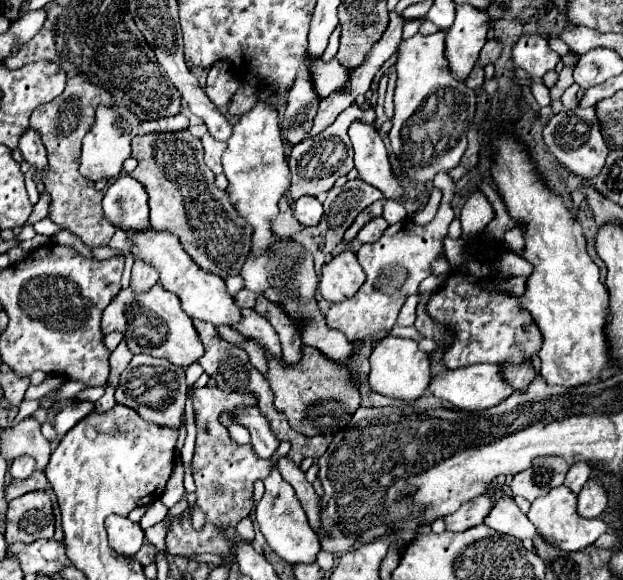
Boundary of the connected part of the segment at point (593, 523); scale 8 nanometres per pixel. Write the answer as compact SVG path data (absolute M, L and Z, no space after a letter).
M566 486L552 488L546 496L534 500L532 508L528 512L528 518L546 542L550 542L550 544L554 544L554 546L558 546L560 550L566 550L566 552L583 550L586 546L594 544L600 534L606 532L602 520L586 520L586 518L578 516L577 496Z

